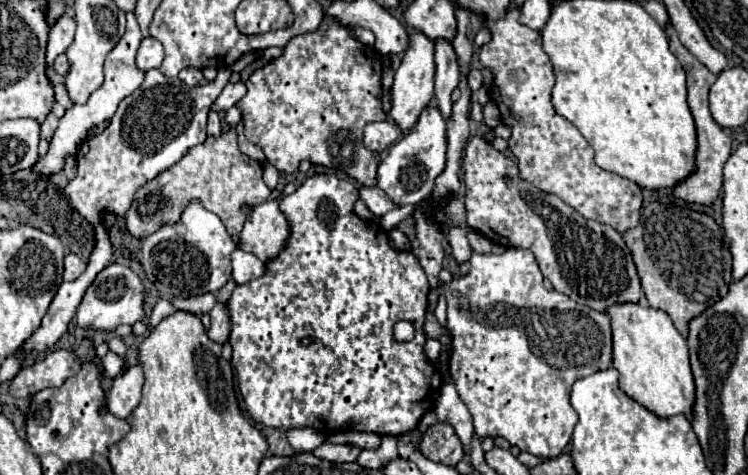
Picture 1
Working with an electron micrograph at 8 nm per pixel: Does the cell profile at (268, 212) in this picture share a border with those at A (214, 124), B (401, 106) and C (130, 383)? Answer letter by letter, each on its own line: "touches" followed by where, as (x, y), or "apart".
A: apart
B: apart
C: apart

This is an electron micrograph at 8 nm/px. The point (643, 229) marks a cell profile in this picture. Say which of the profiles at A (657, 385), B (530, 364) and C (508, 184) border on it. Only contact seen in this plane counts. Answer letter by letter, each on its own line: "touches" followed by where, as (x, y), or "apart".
A: touches (668, 316)
B: apart
C: touches (635, 266)

